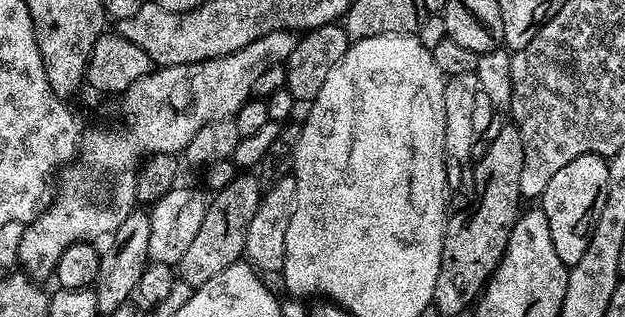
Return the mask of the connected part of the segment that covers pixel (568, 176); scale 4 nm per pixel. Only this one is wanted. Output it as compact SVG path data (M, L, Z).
M599 154L579 156L547 180L547 188L539 199L539 209L547 216L551 245L565 266L579 264L579 259L587 253L587 244L591 244L595 224L599 224L599 215L603 213L603 204L607 204L608 191L609 163Z

